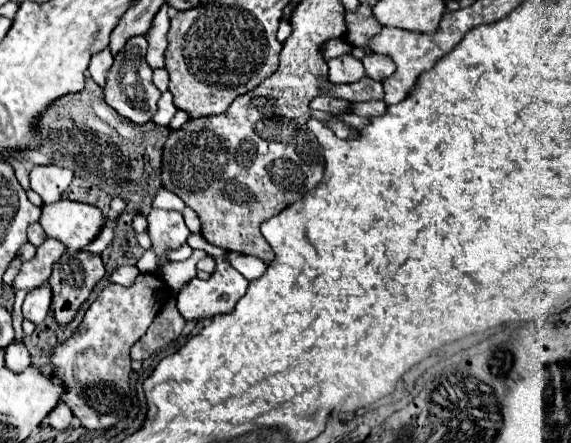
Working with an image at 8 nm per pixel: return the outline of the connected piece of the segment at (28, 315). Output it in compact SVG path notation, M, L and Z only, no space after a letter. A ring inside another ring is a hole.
M40 286L28 292L24 304L22 304L22 314L26 320L30 320L32 324L42 324L46 314L50 312L50 288L48 286Z

